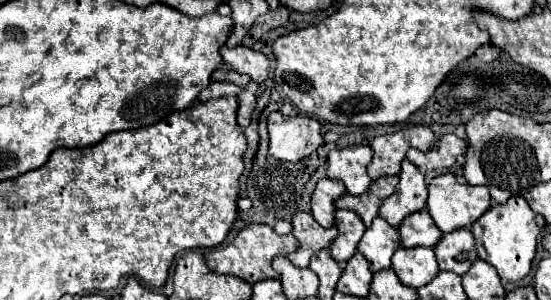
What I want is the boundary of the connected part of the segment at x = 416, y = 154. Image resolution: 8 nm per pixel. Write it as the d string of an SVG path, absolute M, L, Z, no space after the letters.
M449 133L443 135L437 145L423 153L417 149L409 149L407 151L407 159L411 163L415 163L421 171L429 171L429 169L449 169L451 165L455 165L457 157L463 155L467 151L467 143L463 139L459 139L457 135Z

